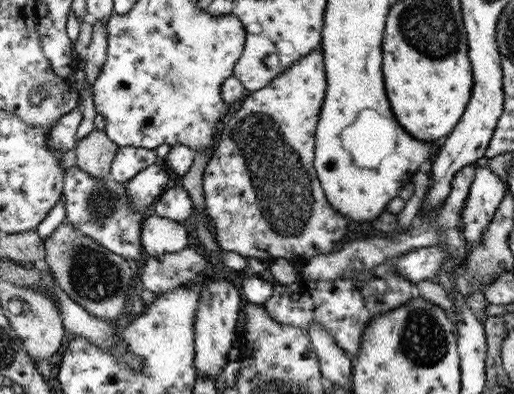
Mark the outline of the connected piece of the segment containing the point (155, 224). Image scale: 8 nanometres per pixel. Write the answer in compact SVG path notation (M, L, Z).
M147 214L142 225L143 249L146 257L177 253L189 245L188 231L179 221Z

